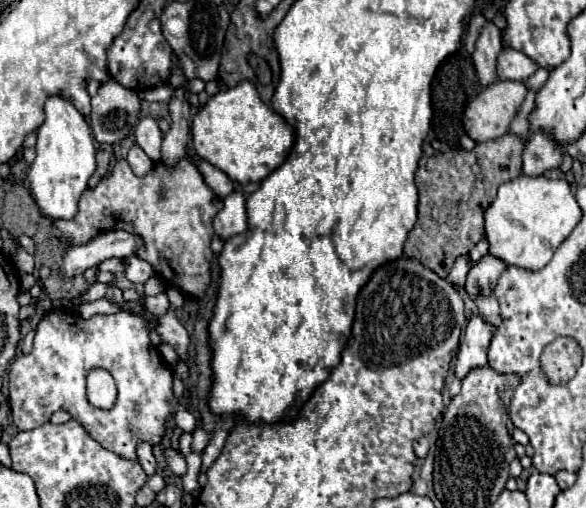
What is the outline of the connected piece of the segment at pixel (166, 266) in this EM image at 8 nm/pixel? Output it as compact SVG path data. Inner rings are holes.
M190 158L180 160L172 170L156 162L152 172L140 178L126 160L116 160L114 170L104 176L94 190L82 194L76 218L54 220L54 226L60 238L76 246L86 244L100 230L110 228L124 228L126 232L138 234L144 238L144 250L140 250L138 256L152 264L166 286L176 286L186 296L192 294L192 298L202 298L210 284L210 266L214 258L210 250L214 236L212 218L220 210L222 200L206 186L198 166Z

